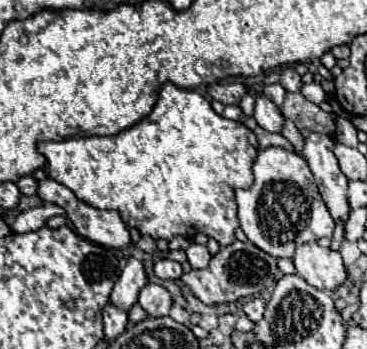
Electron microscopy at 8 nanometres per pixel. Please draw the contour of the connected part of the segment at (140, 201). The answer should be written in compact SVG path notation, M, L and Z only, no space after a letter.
M166 82L154 110L120 134L40 142L38 152L46 158L44 168L48 178L70 188L76 198L88 206L118 210L126 226L138 228L140 234L148 234L154 240L172 240L178 234L196 236L198 232L204 232L220 246L228 246L236 240L234 230L238 228L234 188L246 188L254 180L252 162L258 152L258 142L254 132L242 122L218 116L210 102L196 90L184 90Z

